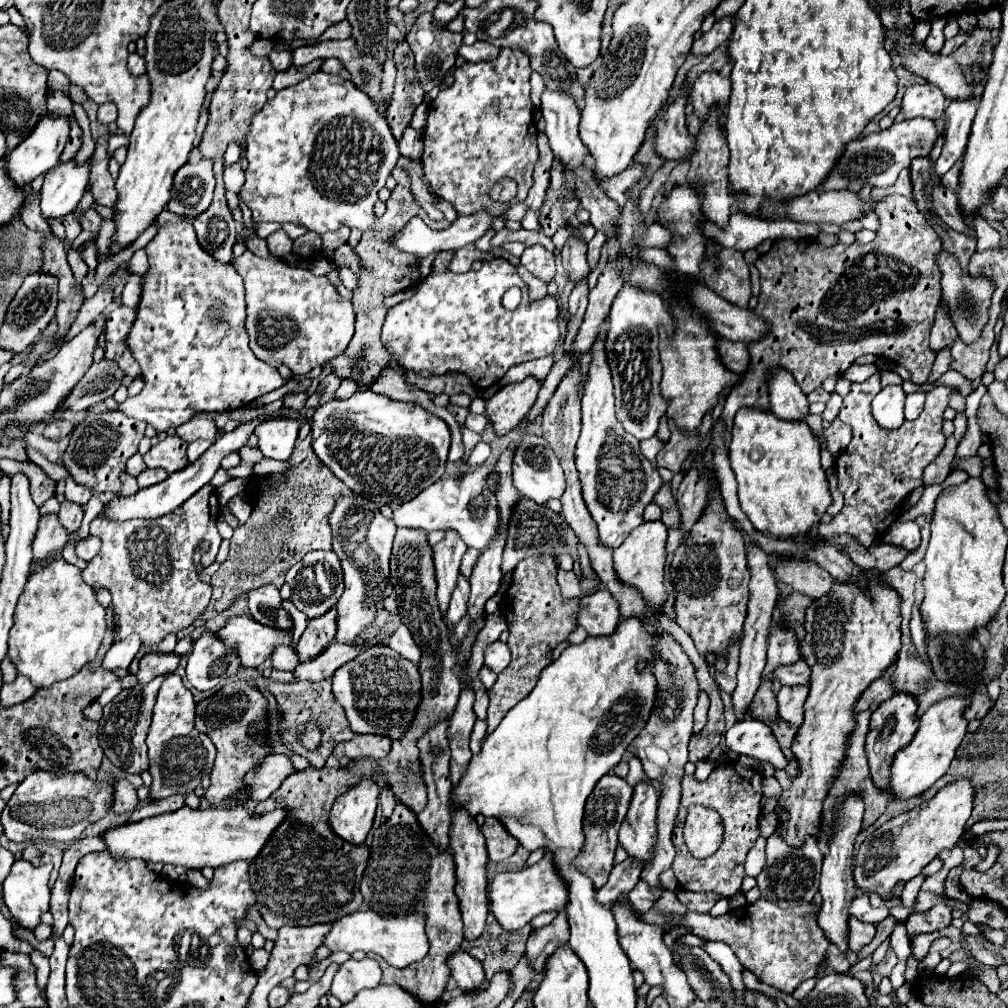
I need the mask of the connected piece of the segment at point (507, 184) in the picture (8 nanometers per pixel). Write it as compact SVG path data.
M502 178L490 190L490 196L500 202L509 202L516 196L517 184L509 178Z

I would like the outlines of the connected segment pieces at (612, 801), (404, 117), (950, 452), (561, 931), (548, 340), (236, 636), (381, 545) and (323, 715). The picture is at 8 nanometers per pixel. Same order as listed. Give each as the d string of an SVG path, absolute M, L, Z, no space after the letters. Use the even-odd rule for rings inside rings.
M608 772L606 776L602 776L598 780L598 784L594 786L594 792L586 800L586 812L584 812L586 842L584 842L580 856L576 856L574 864L578 866L578 870L582 870L586 876L592 878L594 888L600 888L608 880L608 874L614 866L614 850L618 846L618 830L626 816L630 798L632 798L632 786L624 778L614 776L614 772Z
M406 40L394 48L394 62L398 68L398 76L396 76L394 96L392 96L386 120L390 124L394 138L400 140L404 128L412 120L416 106L420 106L424 100L424 90L422 90L422 84L418 84L414 54L410 46L406 44Z
M950 436L946 440L946 446L940 452L940 456L930 466L924 468L924 486L936 486L946 480L946 476L950 474L950 464L954 460L956 446L958 446L958 440L954 436Z
M560 910L558 916L552 920L552 924L544 928L536 928L530 932L528 944L526 944L526 954L532 960L532 966L536 968L536 978L528 984L528 988L534 988L534 984L542 982L542 968L544 960L560 946L566 944L570 936L570 926L566 924L566 910Z
M490 260L490 262L484 262L480 270L468 270L462 274L442 272L442 274L428 276L418 284L416 294L412 298L388 310L386 322L382 328L382 342L392 342L392 346L388 348L392 350L394 362L400 364L402 368L412 372L428 370L430 374L462 372L474 384L480 380L480 390L496 384L514 364L554 354L560 340L562 336L558 328L556 298L546 294L542 300L530 300L528 284L522 282L516 268L508 260ZM512 286L518 286L524 294L520 306L514 312L502 306L502 296Z
M236 616L236 618L230 618L226 622L224 628L218 630L218 634L222 636L222 640L228 644L228 646L236 646L238 648L238 654L240 654L240 660L242 660L242 666L248 668L248 666L260 666L264 660L268 660L274 652L274 648L278 644L288 644L294 648L292 644L292 634L294 630L290 632L278 632L278 628L270 628L270 626L264 626L264 624L258 624L252 620L252 616Z
M340 498L330 514L332 526L332 544L338 554L344 570L346 590L338 600L338 632L336 642L352 644L370 624L374 624L374 616L378 608L384 608L384 598L390 596L394 586L390 584L390 554L392 540L396 534L394 520L380 514L378 506L370 500L358 498Z
M264 678L264 680L266 688L280 704L280 712L282 712L282 724L280 724L282 742L286 746L290 746L296 754L302 754L304 758L308 758L314 768L322 768L326 764L328 756L332 754L332 750L334 750L334 746L338 742L344 742L344 740L350 740L350 738L356 736L352 732L348 720L346 720L344 710L338 706L338 702L336 702L336 698L334 698L334 694L330 690L330 680L324 680L320 684L314 684L314 682L282 683L270 680L270 678ZM308 722L314 722L322 730L322 742L312 752L306 746L302 746L302 742L300 742L300 736L304 734L304 728L306 728Z

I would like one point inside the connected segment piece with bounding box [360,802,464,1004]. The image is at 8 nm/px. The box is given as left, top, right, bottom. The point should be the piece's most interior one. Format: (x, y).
(406, 872)

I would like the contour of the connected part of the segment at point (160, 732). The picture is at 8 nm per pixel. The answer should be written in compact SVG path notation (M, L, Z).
M170 674L156 698L154 716L148 732L148 756L150 756L150 774L152 774L152 786L150 786L150 800L168 798L172 794L190 794L194 792L204 778L210 776L216 748L214 742L198 732L194 728L194 700L192 692L182 684L182 678L178 674Z

